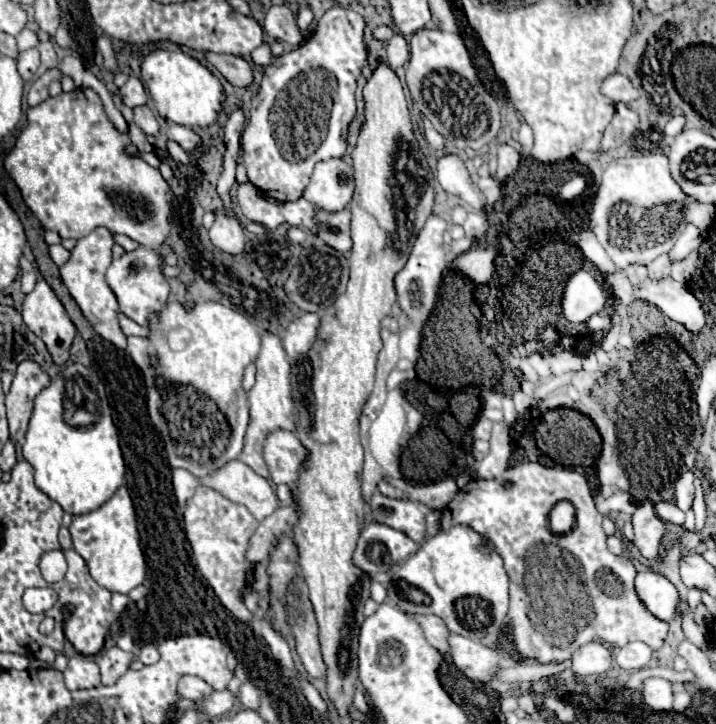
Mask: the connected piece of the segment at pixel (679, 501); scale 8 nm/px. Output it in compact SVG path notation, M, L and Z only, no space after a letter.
M682 468L676 484L674 484L674 490L676 490L676 506L680 510L688 510L692 506L692 498L694 498L694 474L690 472L690 468Z

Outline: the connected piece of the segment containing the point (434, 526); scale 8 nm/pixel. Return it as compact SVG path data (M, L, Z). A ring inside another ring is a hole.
M432 510L430 514L428 514L428 518L426 518L426 540L430 540L432 536L436 536L438 532L440 532L440 516L442 516L442 512L440 510Z

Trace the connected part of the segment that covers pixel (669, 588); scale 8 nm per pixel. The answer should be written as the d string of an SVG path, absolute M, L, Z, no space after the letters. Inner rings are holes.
M646 568L646 570L638 572L636 592L638 592L640 600L646 604L646 608L654 616L660 616L660 620L670 622L678 610L680 596L678 596L676 586L654 570Z

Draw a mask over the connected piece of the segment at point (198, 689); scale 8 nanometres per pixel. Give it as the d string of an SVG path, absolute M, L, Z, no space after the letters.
M182 676L178 682L178 694L188 700L202 700L212 692L212 686L208 686L204 680L198 676Z

